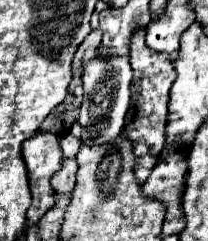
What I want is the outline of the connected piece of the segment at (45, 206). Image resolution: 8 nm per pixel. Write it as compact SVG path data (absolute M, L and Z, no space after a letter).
M37 130L33 138L27 138L23 142L23 158L29 172L29 184L33 202L27 210L27 224L39 222L39 218L53 206L53 188L49 184L51 176L61 168L63 164L63 152L59 146L59 134L49 134L43 130Z

